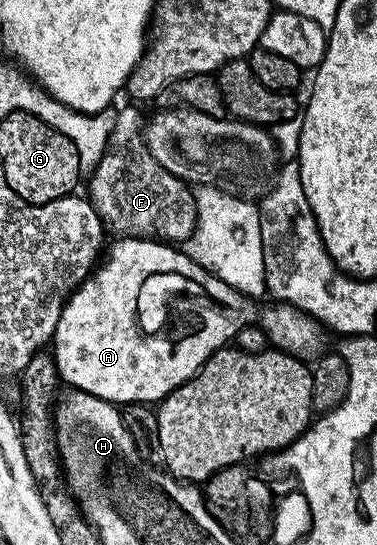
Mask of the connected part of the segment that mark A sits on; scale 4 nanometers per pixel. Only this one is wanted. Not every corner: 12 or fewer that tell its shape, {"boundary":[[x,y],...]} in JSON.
{"boundary":[[116,239],[50,352],[159,403],[260,309],[183,248]]}

